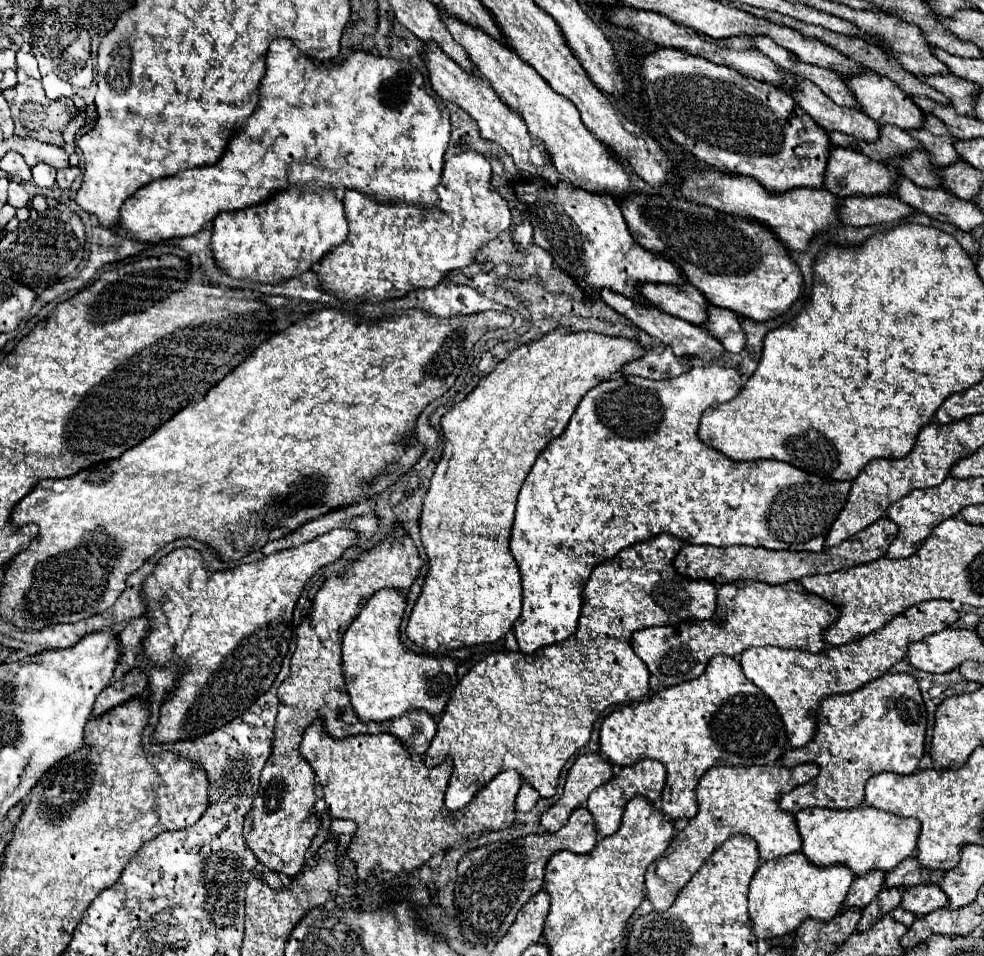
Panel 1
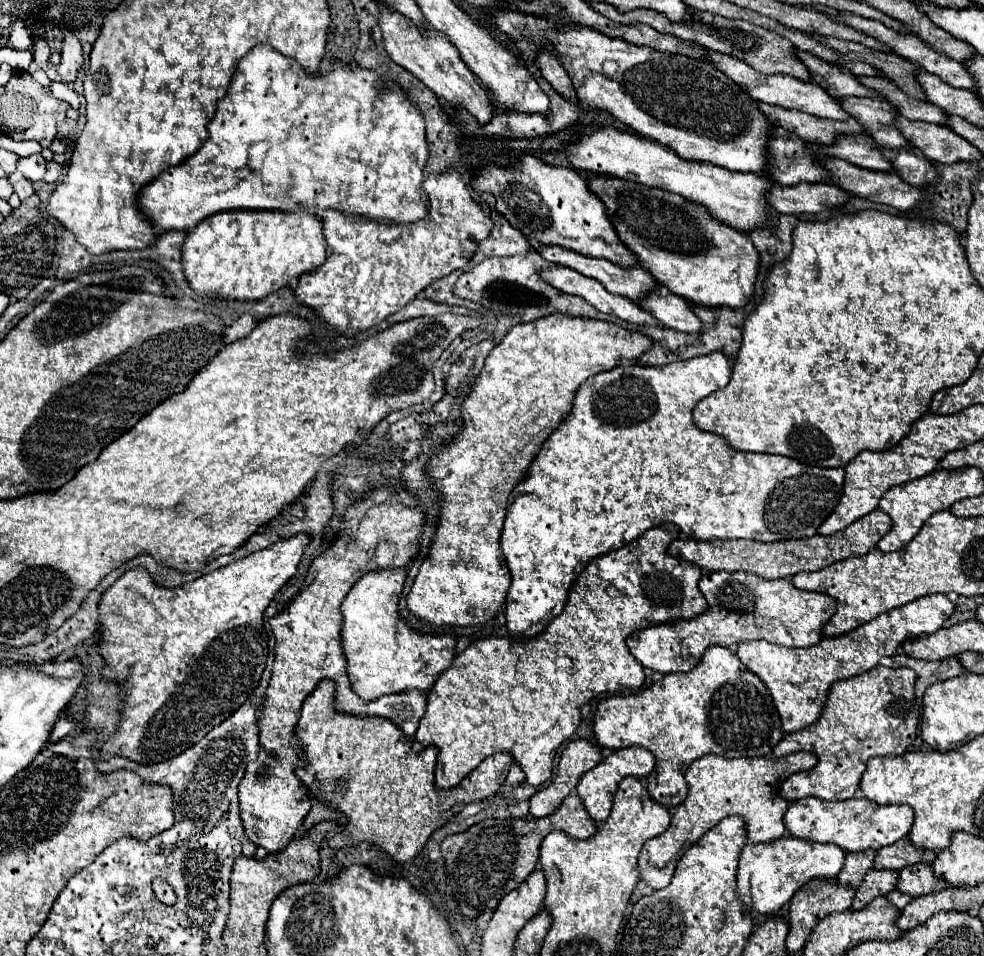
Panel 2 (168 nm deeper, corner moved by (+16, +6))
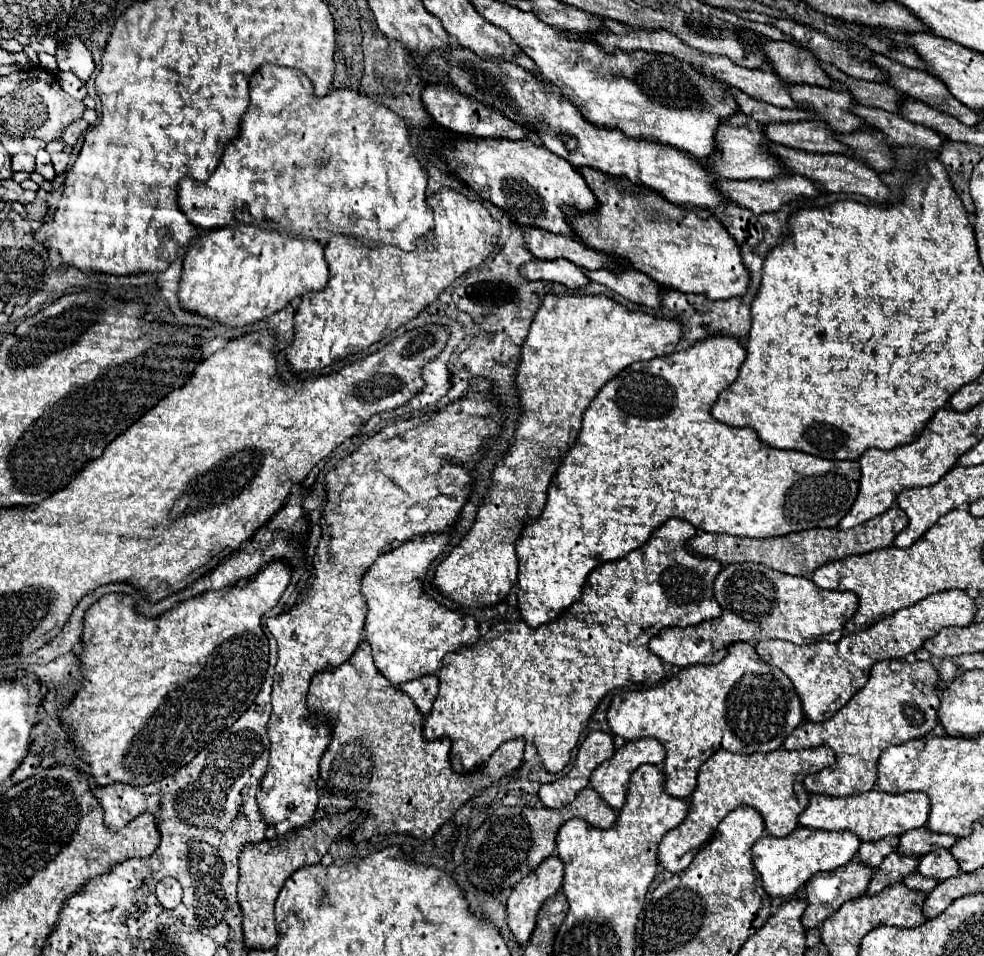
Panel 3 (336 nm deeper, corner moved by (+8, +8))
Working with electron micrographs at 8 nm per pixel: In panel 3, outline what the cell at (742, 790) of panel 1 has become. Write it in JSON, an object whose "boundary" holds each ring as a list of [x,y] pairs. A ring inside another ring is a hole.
{"boundary":[[[814,747],[806,751],[778,749],[772,753],[738,755],[730,751],[716,751],[700,769],[698,785],[690,797],[688,815],[680,827],[668,831],[658,845],[658,865],[670,873],[684,871],[694,853],[708,839],[710,831],[736,807],[754,807],[766,825],[766,831],[774,837],[786,837],[798,827],[798,815],[808,805],[808,793],[804,789],[804,777],[834,763],[834,751],[830,747]]]}

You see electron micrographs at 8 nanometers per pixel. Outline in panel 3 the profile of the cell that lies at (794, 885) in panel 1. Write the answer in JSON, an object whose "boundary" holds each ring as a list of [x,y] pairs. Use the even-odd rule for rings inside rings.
{"boundary":[[[796,827],[784,839],[776,839],[772,835],[760,837],[752,845],[750,855],[752,855],[752,863],[754,863],[756,871],[760,873],[762,887],[764,887],[766,895],[770,895],[770,897],[790,897],[814,873],[834,871],[834,869],[846,865],[848,861],[852,861],[852,857],[858,853],[858,847],[860,847],[858,837],[854,833],[848,833],[848,831],[824,833],[820,829],[816,831],[816,829],[808,829],[808,827]]]}

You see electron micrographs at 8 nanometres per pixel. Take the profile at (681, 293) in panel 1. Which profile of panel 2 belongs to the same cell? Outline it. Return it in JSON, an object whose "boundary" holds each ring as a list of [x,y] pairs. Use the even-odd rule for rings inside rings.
{"boundary":[[[538,245],[536,249],[546,261],[576,269],[578,273],[600,281],[606,287],[606,291],[614,295],[624,295],[632,301],[642,299],[650,289],[656,287],[656,281],[652,279],[652,275],[648,275],[648,271],[644,271],[638,265],[626,269],[610,263],[608,259],[584,257],[580,253],[574,253],[558,245]]]}

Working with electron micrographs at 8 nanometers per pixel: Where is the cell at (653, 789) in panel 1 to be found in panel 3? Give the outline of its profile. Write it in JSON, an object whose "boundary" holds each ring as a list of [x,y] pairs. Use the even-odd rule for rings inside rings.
{"boundary":[[[636,739],[624,743],[612,759],[600,763],[592,777],[590,777],[590,787],[614,809],[618,811],[624,805],[630,775],[640,767],[640,765],[658,765],[666,757],[666,749],[662,747],[660,741],[656,739]]]}

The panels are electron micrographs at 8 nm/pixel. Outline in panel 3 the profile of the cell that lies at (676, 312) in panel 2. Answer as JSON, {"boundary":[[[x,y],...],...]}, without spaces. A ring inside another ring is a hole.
{"boundary":[[[600,269],[600,271],[584,271],[584,273],[590,281],[606,285],[608,289],[630,299],[632,303],[646,305],[654,311],[662,309],[662,287],[636,269],[622,269],[618,273]]]}

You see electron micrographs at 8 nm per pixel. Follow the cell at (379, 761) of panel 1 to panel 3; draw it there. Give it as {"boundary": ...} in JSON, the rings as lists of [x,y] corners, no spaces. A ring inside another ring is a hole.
{"boundary":[[[360,643],[356,653],[344,661],[334,671],[324,671],[314,675],[310,693],[308,693],[308,709],[316,715],[326,717],[330,721],[332,729],[332,743],[328,745],[324,759],[320,763],[320,775],[328,783],[326,791],[336,795],[338,799],[352,799],[362,811],[366,811],[366,831],[352,833],[352,835],[338,835],[336,841],[330,845],[332,857],[364,857],[372,851],[380,849],[378,835],[370,833],[402,833],[402,835],[390,835],[388,843],[400,845],[402,841],[416,837],[416,839],[430,839],[442,825],[454,815],[454,809],[462,807],[468,799],[472,799],[480,789],[500,781],[502,777],[514,773],[522,765],[522,753],[524,753],[524,741],[512,739],[504,745],[500,745],[490,761],[482,765],[480,769],[460,775],[454,773],[450,767],[450,741],[448,739],[436,739],[436,741],[424,741],[422,739],[422,715],[408,699],[406,693],[402,693],[398,687],[388,685],[384,677],[380,677],[380,671],[376,669],[372,661],[370,647],[366,643]]]}

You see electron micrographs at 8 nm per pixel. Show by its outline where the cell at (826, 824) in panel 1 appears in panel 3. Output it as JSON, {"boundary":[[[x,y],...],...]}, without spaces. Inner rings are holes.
{"boundary":[[[868,791],[852,797],[828,797],[828,795],[810,795],[808,807],[800,813],[798,821],[802,827],[824,829],[824,831],[852,831],[860,841],[878,841],[888,835],[902,835],[910,829],[924,827],[930,811],[930,801],[924,793],[904,793],[890,795],[882,791]]]}

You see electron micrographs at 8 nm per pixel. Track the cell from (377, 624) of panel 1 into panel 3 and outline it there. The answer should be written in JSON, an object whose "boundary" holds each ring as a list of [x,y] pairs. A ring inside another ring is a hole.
{"boundary":[[[448,533],[414,537],[398,549],[380,555],[362,577],[362,595],[368,607],[362,635],[372,647],[378,671],[394,687],[414,681],[416,677],[434,675],[444,655],[474,645],[478,639],[478,625],[472,617],[440,607],[434,599],[428,599],[422,589],[430,563],[442,553],[448,539]]]}

